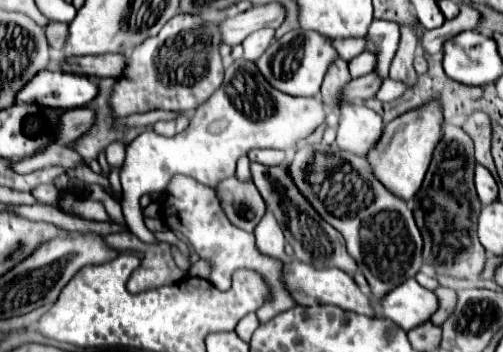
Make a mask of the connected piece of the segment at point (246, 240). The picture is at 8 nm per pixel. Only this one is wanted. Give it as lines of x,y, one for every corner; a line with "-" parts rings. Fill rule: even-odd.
184,175
174,177
172,183
166,189
164,221
168,223
168,227
172,231
182,231
182,235
186,235
186,239
194,245
198,255
212,263
210,283
216,289
228,291
232,273
236,269
240,269
240,267
254,269
254,271
268,277
268,285
272,289
272,299
260,307
260,311
258,311
260,323
266,323
272,317
276,317
278,313
288,311
288,309
292,309
296,305
296,301
288,295
288,291
284,291
284,283
280,283
280,267
284,267
284,263
280,259
274,259
274,257
268,257
268,255
260,253
258,247
256,247
254,235
238,229
236,225
232,225
228,221
228,217
224,215
224,211
220,207
220,201
218,201
214,189
210,189
210,187
206,187
202,183
196,183
194,179
184,177

